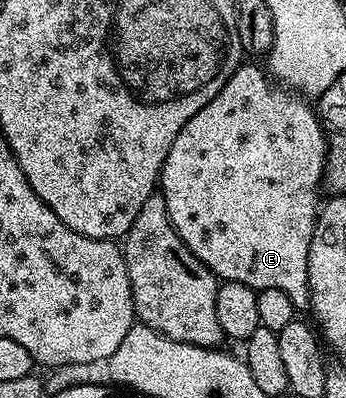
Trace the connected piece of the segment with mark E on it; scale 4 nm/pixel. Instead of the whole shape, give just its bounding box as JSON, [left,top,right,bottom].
[158,62,328,309]

